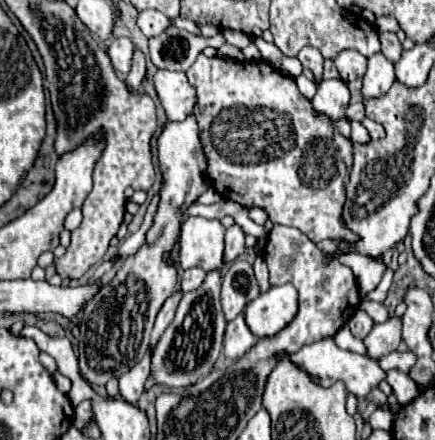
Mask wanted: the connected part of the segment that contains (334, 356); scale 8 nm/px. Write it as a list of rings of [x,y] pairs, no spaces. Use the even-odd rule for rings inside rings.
[[[322,338],[318,342],[306,344],[298,352],[294,352],[294,354],[280,354],[278,360],[290,360],[292,364],[296,364],[304,372],[308,372],[310,378],[316,384],[324,386],[324,388],[328,388],[328,386],[332,386],[334,382],[340,380],[340,382],[344,382],[346,390],[352,392],[356,398],[366,398],[370,394],[370,390],[376,388],[386,378],[386,372],[372,358],[342,350],[342,348],[336,346],[336,342],[332,338]]]

